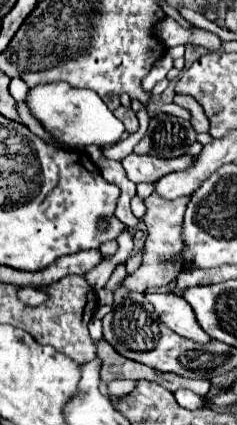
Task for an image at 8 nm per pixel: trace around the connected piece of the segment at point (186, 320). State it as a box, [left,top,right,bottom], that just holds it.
[144,293,210,343]

